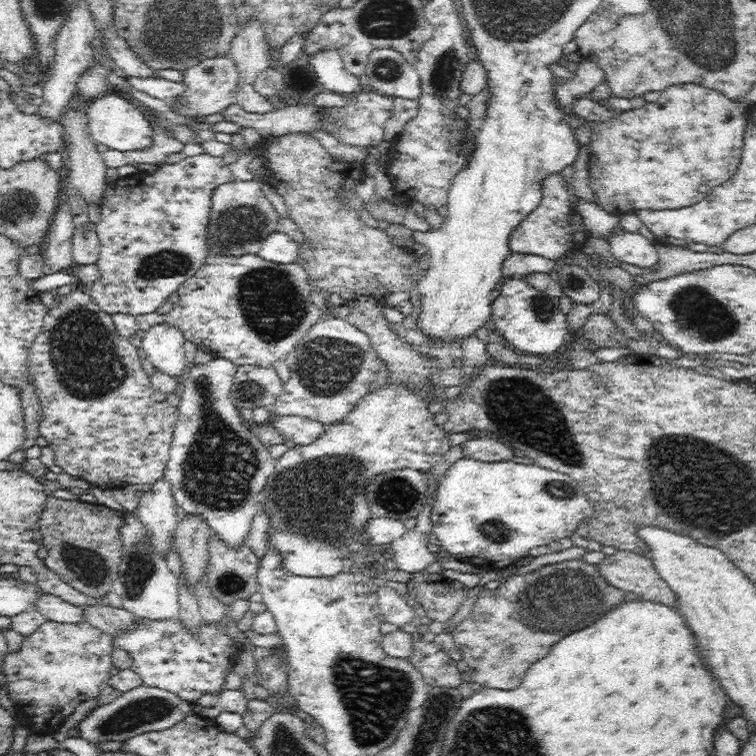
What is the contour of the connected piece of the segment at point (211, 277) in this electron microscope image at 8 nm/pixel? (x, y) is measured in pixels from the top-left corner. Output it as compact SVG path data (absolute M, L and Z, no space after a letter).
M209 254L205 258L204 264L198 269L198 272L192 276L189 280L186 280L177 293L179 294L179 301L176 302L168 313L148 313L145 315L138 315L135 317L139 328L142 330L149 329L152 325L158 323L168 323L168 325L174 325L178 327L178 330L182 331L186 341L193 342L198 349L211 353L216 357L225 358L230 362L233 362L236 366L241 364L253 364L258 366L272 367L277 360L286 360L287 354L292 352L296 345L304 338L304 335L320 320L320 316L323 314L323 310L320 310L316 304L312 303L310 295L313 293L314 287L309 283L309 277L306 270L302 265L296 263L280 264L277 262L270 262L264 260L259 254L245 254L242 256L230 256L230 255L214 255Z

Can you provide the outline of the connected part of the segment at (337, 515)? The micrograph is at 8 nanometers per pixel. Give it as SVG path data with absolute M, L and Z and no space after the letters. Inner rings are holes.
M437 379L432 380L432 391L428 391L427 395L423 397L420 393L416 393L414 389L410 389L408 385L400 385L400 383L390 385L390 383L387 382L373 392L368 391L354 405L354 408L349 413L346 413L345 417L341 418L341 421L325 424L325 431L314 442L309 442L305 445L295 445L294 448L289 448L277 459L275 472L273 475L269 476L268 484L266 484L262 492L260 492L257 498L257 505L258 508L262 508L266 516L270 517L270 545L278 551L278 555L280 555L282 559L285 570L301 577L335 578L344 570L344 564L346 564L344 558L364 557L371 554L369 551L369 538L367 538L366 534L366 524L368 524L373 517L370 508L367 506L367 498L365 496L365 488L369 484L371 478L382 475L384 472L398 471L398 468L416 469L426 474L434 464L436 464L437 460L444 458L450 448L449 434L444 431L442 426L436 424L435 415L430 412L431 401L439 400L434 391L434 383L436 383L436 381Z

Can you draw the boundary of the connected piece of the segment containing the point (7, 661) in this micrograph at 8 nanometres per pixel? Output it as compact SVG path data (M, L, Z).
M47 620L23 640L21 647L14 652L7 651L2 659L2 670L6 676L4 687L16 708L12 712L15 726L29 727L38 735L52 735L74 712L76 706L97 696L109 685L110 669L113 667L113 636L92 627L87 621L67 624Z

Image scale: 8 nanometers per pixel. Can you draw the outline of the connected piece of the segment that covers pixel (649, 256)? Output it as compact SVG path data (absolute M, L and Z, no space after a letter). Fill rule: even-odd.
M620 227L608 237L609 253L619 262L650 268L659 262L656 247L643 234L626 231Z

